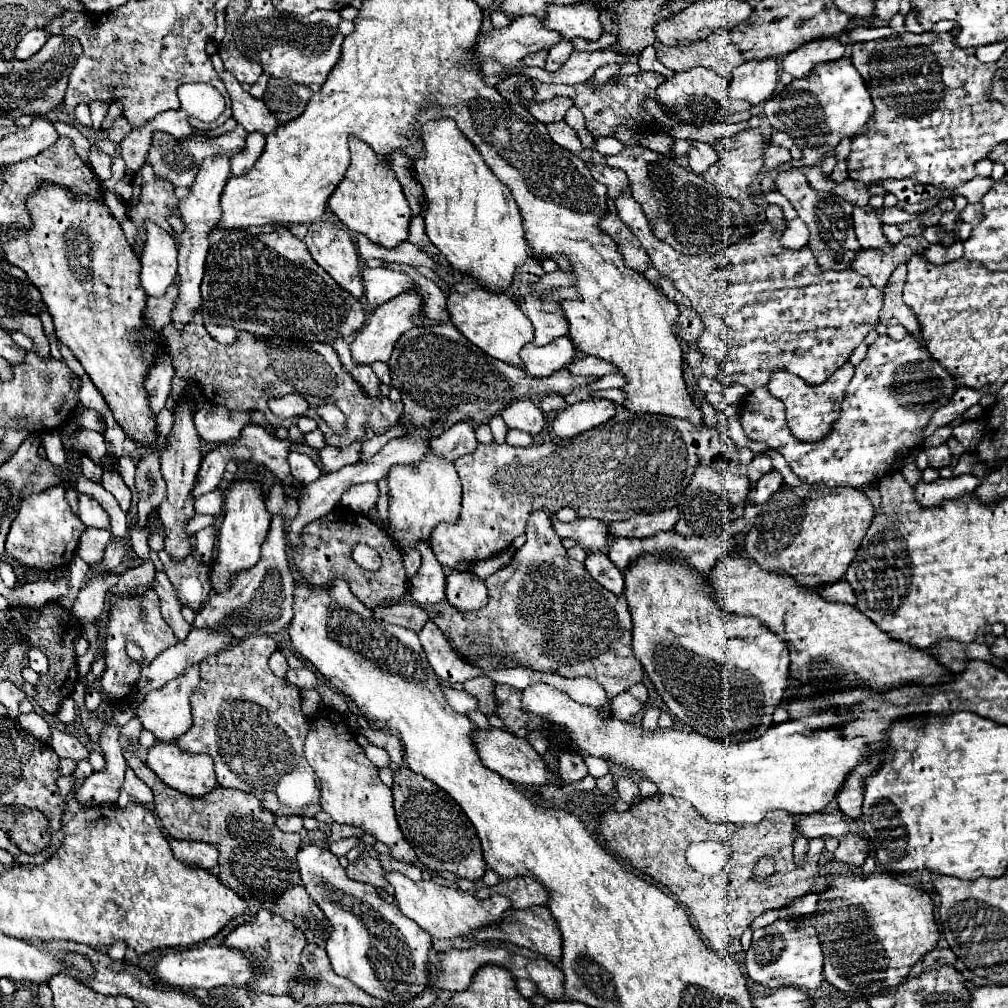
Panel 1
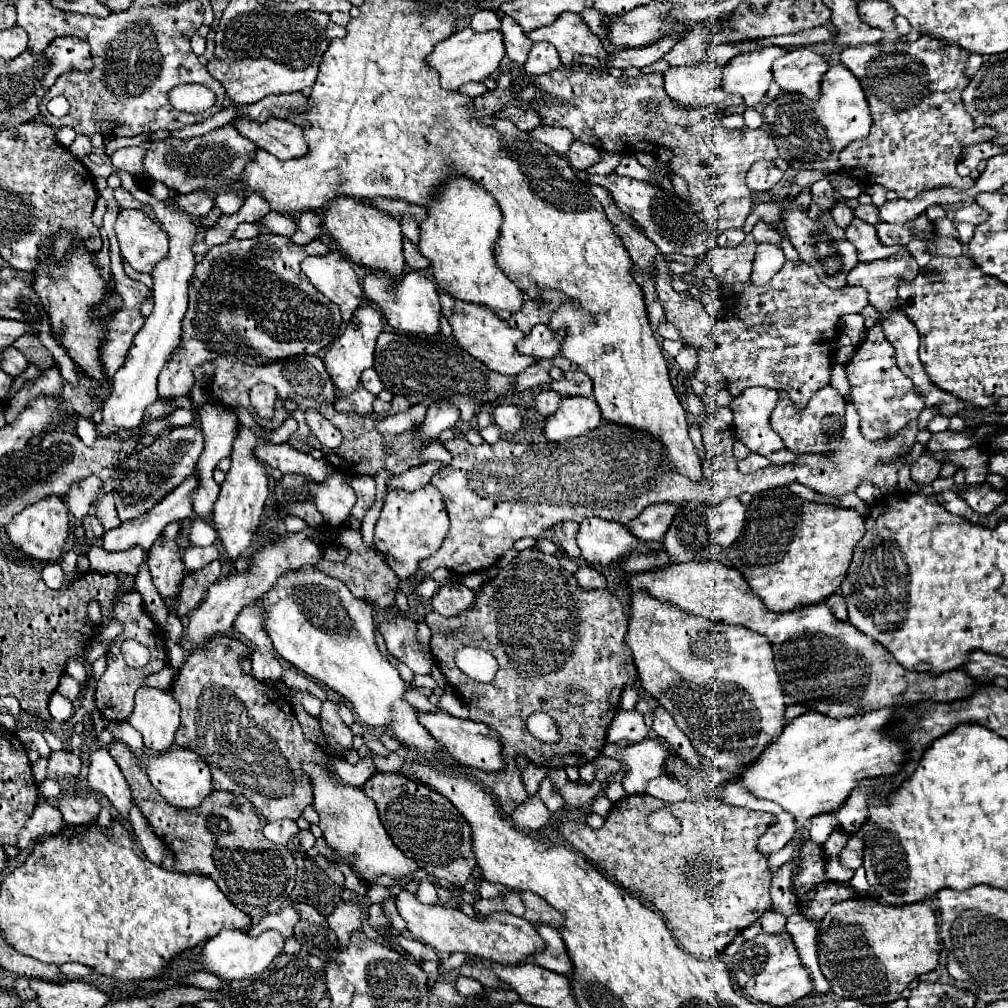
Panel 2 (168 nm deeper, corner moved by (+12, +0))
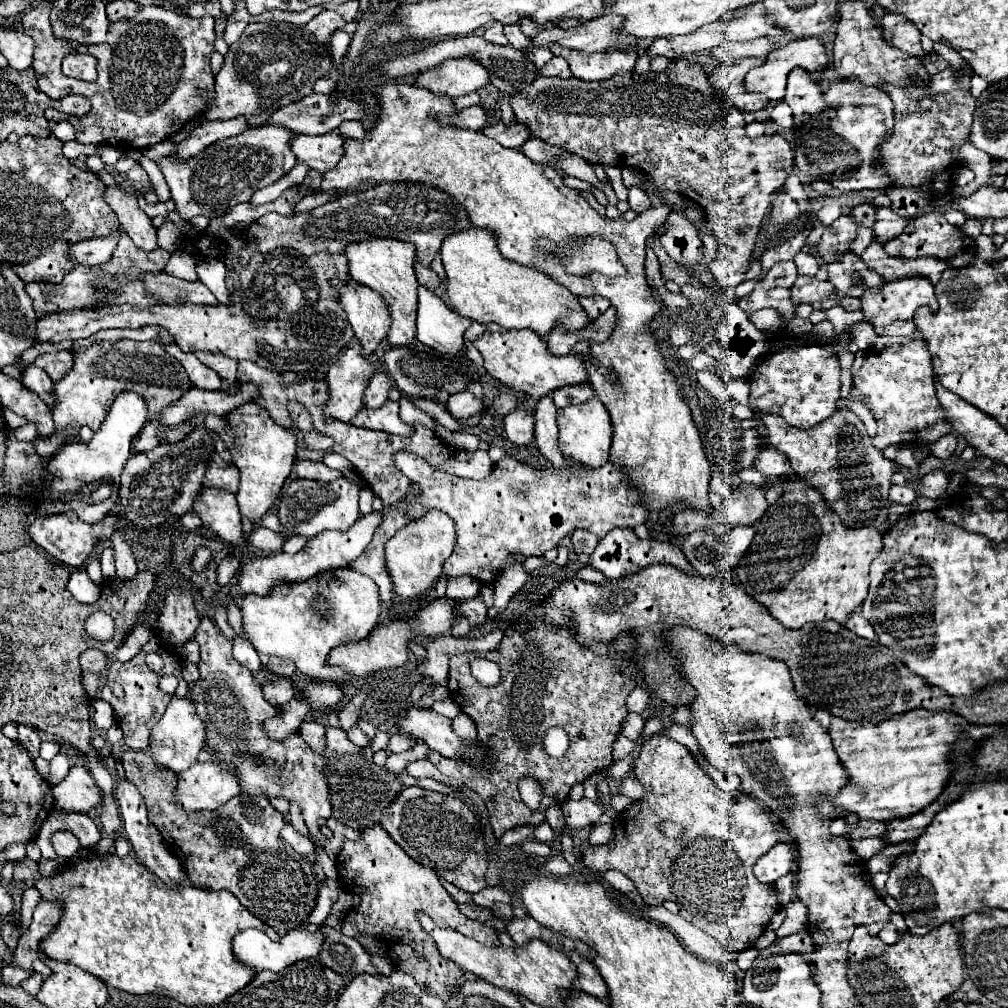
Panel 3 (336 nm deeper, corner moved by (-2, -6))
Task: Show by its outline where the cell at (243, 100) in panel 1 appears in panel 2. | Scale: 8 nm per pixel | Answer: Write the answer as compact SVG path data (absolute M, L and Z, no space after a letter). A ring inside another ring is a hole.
M239 116L235 118L235 128L241 136L249 138L259 148L265 148L279 160L299 158L301 154L307 154L303 132L291 122L277 118L269 118L269 122L253 122L251 118Z

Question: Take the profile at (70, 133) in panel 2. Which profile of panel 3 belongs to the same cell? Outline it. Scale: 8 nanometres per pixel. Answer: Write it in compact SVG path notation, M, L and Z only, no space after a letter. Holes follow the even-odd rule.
M59 122L53 126L53 134L61 140L61 142L67 142L67 140L75 140L75 134L73 134L73 126L69 122Z

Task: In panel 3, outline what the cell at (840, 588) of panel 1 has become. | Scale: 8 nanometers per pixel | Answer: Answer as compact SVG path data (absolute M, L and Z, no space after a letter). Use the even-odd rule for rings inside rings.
M855 610L855 612L849 616L849 620L845 622L845 628L847 628L847 630L851 630L853 634L861 636L861 638L877 640L877 634L875 634L873 626L869 624L869 620L865 620L865 618L861 616L861 610Z

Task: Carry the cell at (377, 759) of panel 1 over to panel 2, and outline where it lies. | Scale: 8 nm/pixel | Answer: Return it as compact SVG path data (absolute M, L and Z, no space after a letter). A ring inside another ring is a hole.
M323 702L323 710L321 710L319 720L321 720L321 730L323 730L325 736L331 736L337 744L341 744L343 748L351 750L353 732L337 716L337 706L333 702Z

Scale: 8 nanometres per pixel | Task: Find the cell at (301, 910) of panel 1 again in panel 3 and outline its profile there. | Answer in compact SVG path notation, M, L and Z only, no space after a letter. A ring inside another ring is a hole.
M323 926L321 932L325 934L325 944L321 948L319 960L327 964L327 968L335 970L345 980L353 980L359 974L381 976L381 970L373 966L371 956L355 938L347 938L329 926Z

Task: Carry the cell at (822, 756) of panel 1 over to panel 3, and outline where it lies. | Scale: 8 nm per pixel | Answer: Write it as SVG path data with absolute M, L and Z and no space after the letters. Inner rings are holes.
M925 708L895 714L893 718L875 726L859 726L843 718L833 718L829 734L833 738L835 752L849 772L849 784L841 788L833 800L817 798L815 806L823 816L827 816L831 810L845 808L859 814L863 820L885 824L887 820L921 812L927 804L935 802L949 784L953 774L953 744L961 732L967 732L975 742L973 748L977 748L977 744L989 738L995 730L995 726L971 726L951 712L931 712Z

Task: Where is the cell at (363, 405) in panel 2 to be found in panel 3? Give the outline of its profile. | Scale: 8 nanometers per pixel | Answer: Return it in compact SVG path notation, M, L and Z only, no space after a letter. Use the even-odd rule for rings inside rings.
M387 400L387 404L383 404L377 410L363 408L361 412L357 412L357 416L351 420L351 424L359 426L359 428L397 434L397 436L411 436L415 432L413 426L405 424L399 418L399 402L391 402L391 400Z

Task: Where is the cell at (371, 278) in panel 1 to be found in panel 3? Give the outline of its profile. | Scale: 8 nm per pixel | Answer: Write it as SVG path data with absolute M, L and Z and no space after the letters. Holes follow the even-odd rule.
M419 286L417 296L417 340L441 354L463 356L467 352L463 334L471 326L471 320L455 314L439 296L435 296L425 286Z

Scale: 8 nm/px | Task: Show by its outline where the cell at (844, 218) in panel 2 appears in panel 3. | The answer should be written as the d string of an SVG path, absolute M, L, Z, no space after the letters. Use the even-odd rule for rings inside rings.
M857 228L857 238L855 238L855 242L853 242L853 252L855 254L863 254L865 252L865 248L871 244L871 240L873 240L873 234L871 234L871 230L869 228Z

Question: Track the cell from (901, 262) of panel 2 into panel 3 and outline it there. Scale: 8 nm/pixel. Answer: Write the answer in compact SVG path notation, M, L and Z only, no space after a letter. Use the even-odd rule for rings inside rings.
M903 278L895 282L885 282L881 292L867 290L861 296L861 312L863 318L875 328L877 334L887 334L887 336L913 336L915 334L915 324L913 324L913 314L919 306L927 306L933 312L937 312L937 298L935 290L929 280L925 278Z

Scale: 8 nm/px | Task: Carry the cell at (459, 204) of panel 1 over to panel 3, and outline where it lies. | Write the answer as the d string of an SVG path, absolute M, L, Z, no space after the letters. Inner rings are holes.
M469 228L447 236L441 246L441 260L447 272L449 306L463 318L479 324L497 322L507 330L531 328L541 338L555 326L577 332L593 322L579 304L579 298L573 296L563 284L553 282L537 270L523 270L521 264L505 260L497 250L495 234L485 228Z

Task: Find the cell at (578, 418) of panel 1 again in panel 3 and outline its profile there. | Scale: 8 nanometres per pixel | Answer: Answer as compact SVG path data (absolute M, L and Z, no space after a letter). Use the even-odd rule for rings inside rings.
M591 398L583 404L567 406L567 408L557 410L557 424L559 424L557 448L565 458L569 458L573 462L579 462L587 468L601 468L603 464L607 464L613 430L611 430L609 412L603 408L599 398Z

